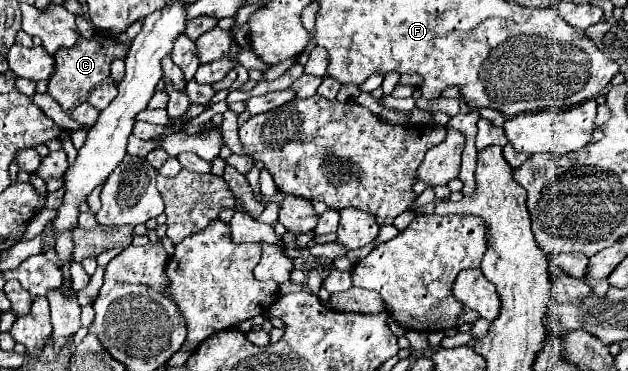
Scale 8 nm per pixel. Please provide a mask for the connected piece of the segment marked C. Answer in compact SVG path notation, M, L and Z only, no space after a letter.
M94 29L92 39L80 37L74 47L68 47L68 49L62 47L60 51L56 51L56 55L54 55L56 65L54 65L52 77L48 79L48 93L52 95L52 99L56 99L56 103L64 111L76 107L78 103L86 101L86 97L90 95L90 89L94 89L104 79L108 79L110 63L114 59L126 59L128 51L130 51L130 47L126 43L122 43L118 37L106 35L100 29Z

